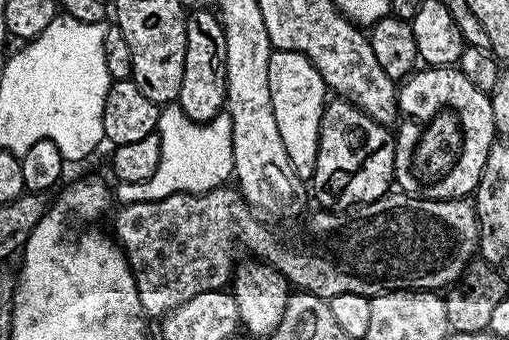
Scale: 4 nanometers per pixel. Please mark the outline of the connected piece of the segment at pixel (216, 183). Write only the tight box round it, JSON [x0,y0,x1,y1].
[142,110,235,201]

